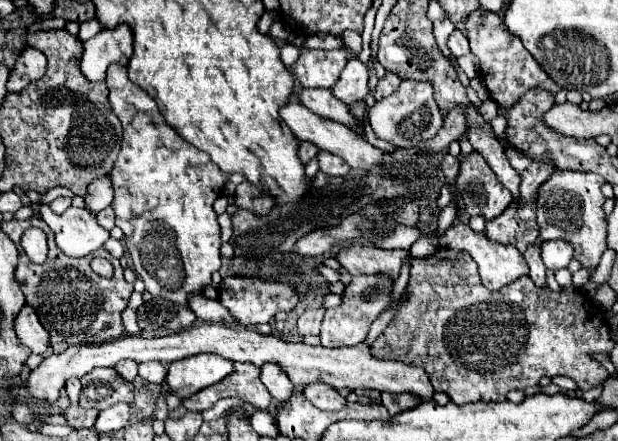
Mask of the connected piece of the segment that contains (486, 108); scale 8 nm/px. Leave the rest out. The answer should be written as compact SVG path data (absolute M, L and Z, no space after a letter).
M488 98L488 100L484 100L484 102L482 102L482 106L480 106L478 114L484 118L484 122L488 122L488 124L490 124L490 122L492 122L492 118L496 116L496 110L498 110L498 104L496 104L494 100L490 100L490 98Z

